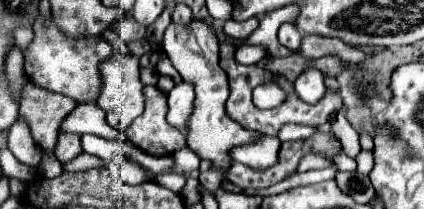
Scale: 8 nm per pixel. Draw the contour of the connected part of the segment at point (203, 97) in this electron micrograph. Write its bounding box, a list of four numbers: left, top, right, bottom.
[163,20,259,172]

